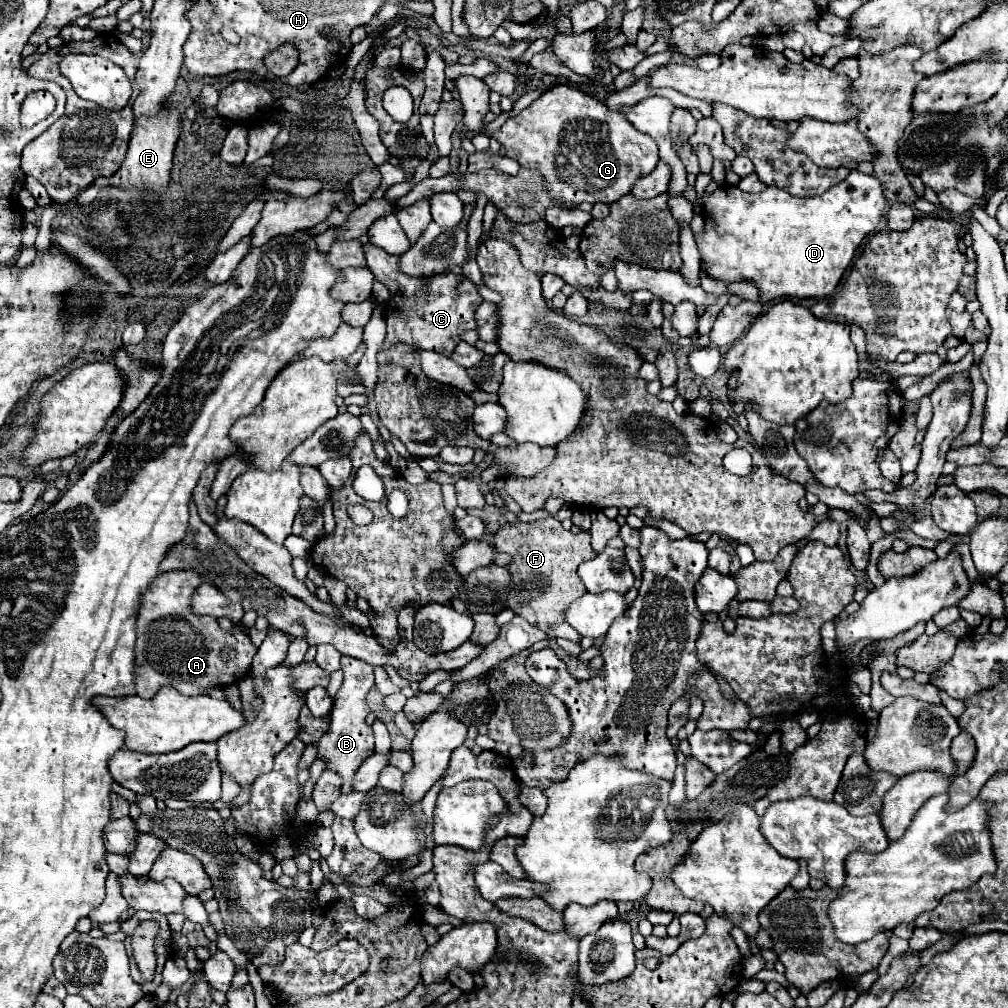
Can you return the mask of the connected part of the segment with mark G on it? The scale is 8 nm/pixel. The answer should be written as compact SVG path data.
M554 85L554 87L550 87L550 89L548 89L546 93L542 93L536 101L532 101L530 107L522 109L518 115L510 117L510 119L508 119L498 131L492 133L492 137L494 137L494 139L506 149L506 155L508 155L510 159L514 159L514 161L520 163L520 167L526 167L526 169L538 171L538 173L544 177L544 181L546 181L546 183L544 183L544 189L548 191L550 199L556 201L556 203L560 203L562 207L578 205L578 203L582 203L582 201L588 201L588 203L592 203L592 205L594 205L594 203L606 203L606 205L612 205L616 199L620 199L622 195L630 193L630 189L632 189L632 185L636 183L636 179L642 177L642 175L648 175L648 173L658 165L658 161L660 161L660 159L658 159L658 145L654 143L652 137L648 137L648 135L640 133L638 129L634 129L634 125L632 125L622 113L608 109L608 107L606 107L602 101L598 101L596 97L584 93L584 91L576 89L576 87L568 87L568 85Z

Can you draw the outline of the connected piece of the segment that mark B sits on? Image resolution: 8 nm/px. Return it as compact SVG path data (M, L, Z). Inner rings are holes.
M342 657L340 667L344 671L344 683L340 691L334 697L334 707L332 707L332 721L330 729L326 735L318 741L318 757L324 757L328 761L326 769L336 771L342 779L342 791L352 791L352 775L356 773L356 767L360 767L360 761L364 761L370 753L374 753L374 733L366 725L366 693L374 685L374 667L368 665L366 661L354 659L354 657Z

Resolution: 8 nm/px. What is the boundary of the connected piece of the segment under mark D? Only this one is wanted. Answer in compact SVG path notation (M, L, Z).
M852 171L844 183L830 187L820 197L792 197L778 187L766 187L762 193L744 193L734 185L722 185L714 193L702 195L704 231L694 235L698 251L702 255L702 271L718 281L750 281L758 287L764 303L776 297L828 297L838 285L842 273L850 265L858 245L878 223L884 221L888 201L884 201L880 181L872 175Z

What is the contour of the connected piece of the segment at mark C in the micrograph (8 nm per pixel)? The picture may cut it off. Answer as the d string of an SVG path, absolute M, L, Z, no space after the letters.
M372 243L364 245L364 257L374 277L382 281L392 293L390 301L386 303L388 333L382 349L388 349L394 343L406 343L450 355L460 341L462 331L476 329L474 311L482 303L482 297L478 297L474 283L464 275L446 273L434 277L408 277L398 271L398 257L388 255L384 249Z

